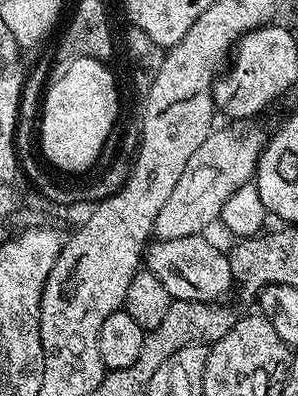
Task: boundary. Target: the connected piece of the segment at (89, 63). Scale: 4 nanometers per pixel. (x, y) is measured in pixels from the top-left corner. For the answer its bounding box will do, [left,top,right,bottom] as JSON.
[42,57,118,173]

